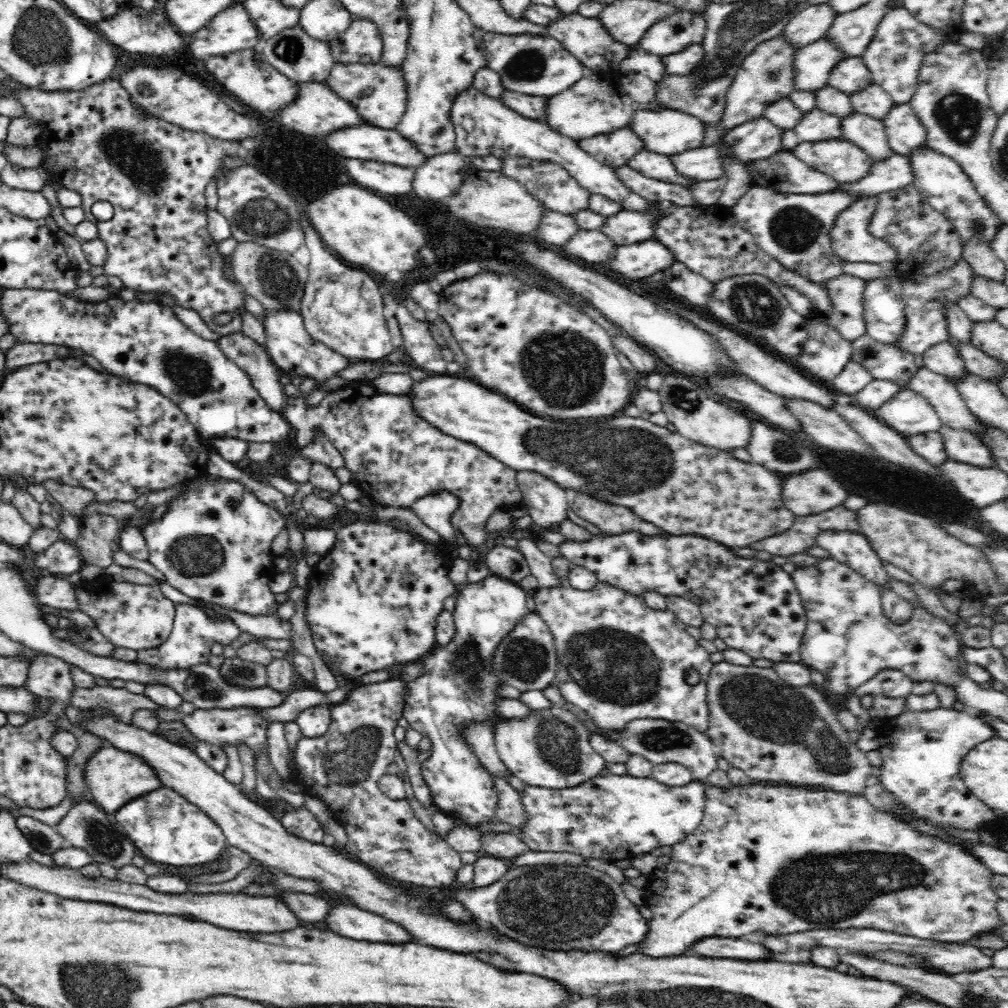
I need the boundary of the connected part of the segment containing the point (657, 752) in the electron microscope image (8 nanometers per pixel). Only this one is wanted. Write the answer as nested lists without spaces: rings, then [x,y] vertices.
[[[640,717],[627,720],[621,727],[602,728],[592,718],[588,720],[592,724],[592,732],[598,736],[604,736],[612,744],[624,748],[629,754],[639,754],[656,764],[678,763],[685,766],[694,781],[706,779],[717,768],[717,752],[715,745],[711,743],[705,733],[684,723],[672,722],[659,718]]]

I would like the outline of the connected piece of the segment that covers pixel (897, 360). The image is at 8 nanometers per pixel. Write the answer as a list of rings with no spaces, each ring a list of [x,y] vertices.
[[[868,334],[855,338],[851,343],[852,359],[864,364],[874,379],[895,382],[901,389],[908,389],[914,376],[925,368],[923,355],[884,344]]]

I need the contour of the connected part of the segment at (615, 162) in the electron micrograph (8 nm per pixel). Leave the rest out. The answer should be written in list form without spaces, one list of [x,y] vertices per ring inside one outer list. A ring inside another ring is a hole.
[[[630,126],[581,138],[579,145],[601,164],[610,168],[627,164],[630,158],[646,149],[646,141]]]

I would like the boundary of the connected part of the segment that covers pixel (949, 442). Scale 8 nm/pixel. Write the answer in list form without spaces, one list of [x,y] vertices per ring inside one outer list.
[[[946,425],[938,426],[935,431],[948,459],[982,467],[996,466],[989,457],[988,448],[967,432],[957,431]]]

